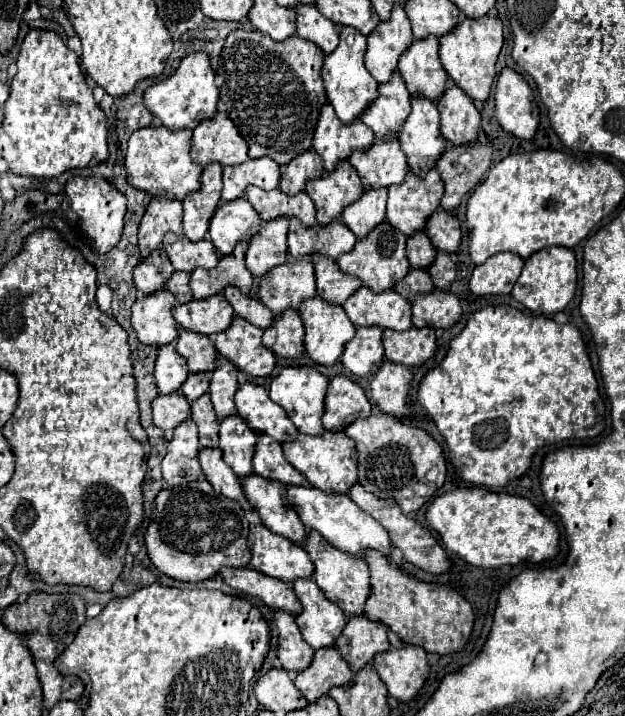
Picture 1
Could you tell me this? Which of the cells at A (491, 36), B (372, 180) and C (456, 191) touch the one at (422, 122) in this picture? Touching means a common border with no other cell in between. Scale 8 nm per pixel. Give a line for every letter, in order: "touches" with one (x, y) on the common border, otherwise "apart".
A: apart
B: touches (403, 152)
C: touches (440, 156)

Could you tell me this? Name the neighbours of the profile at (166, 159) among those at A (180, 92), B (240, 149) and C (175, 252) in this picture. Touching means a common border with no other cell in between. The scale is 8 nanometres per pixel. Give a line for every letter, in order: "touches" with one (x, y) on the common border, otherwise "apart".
A: touches (176, 130)
B: touches (190, 153)
C: apart

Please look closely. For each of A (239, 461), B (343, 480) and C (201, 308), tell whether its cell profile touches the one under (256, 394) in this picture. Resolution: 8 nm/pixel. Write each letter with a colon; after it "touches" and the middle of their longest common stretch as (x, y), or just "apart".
A: touches (247, 424)
B: touches (290, 440)
C: apart

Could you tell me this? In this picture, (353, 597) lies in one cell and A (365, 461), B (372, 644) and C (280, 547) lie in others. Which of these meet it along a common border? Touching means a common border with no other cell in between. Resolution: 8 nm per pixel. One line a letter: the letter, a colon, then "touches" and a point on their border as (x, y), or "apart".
A: apart
B: touches (356, 616)
C: touches (310, 560)

